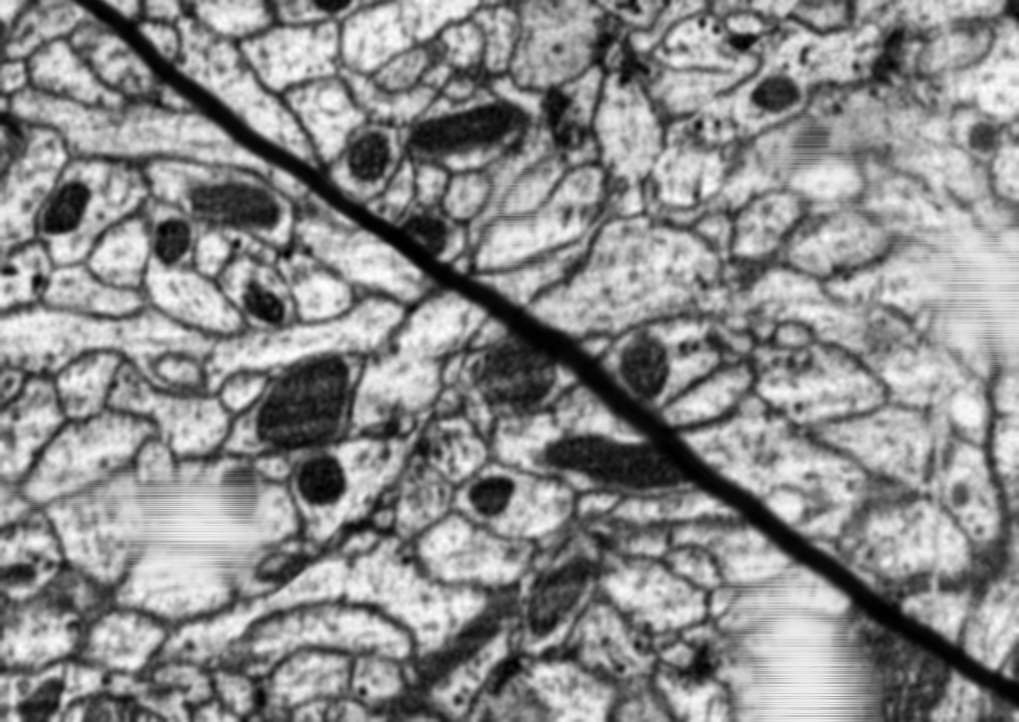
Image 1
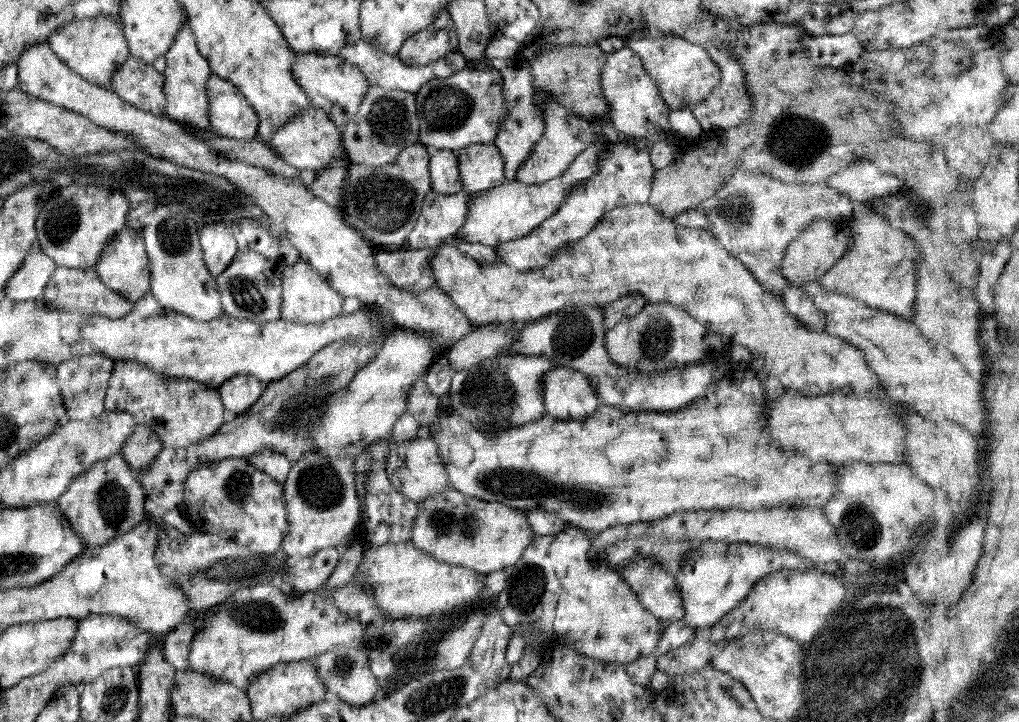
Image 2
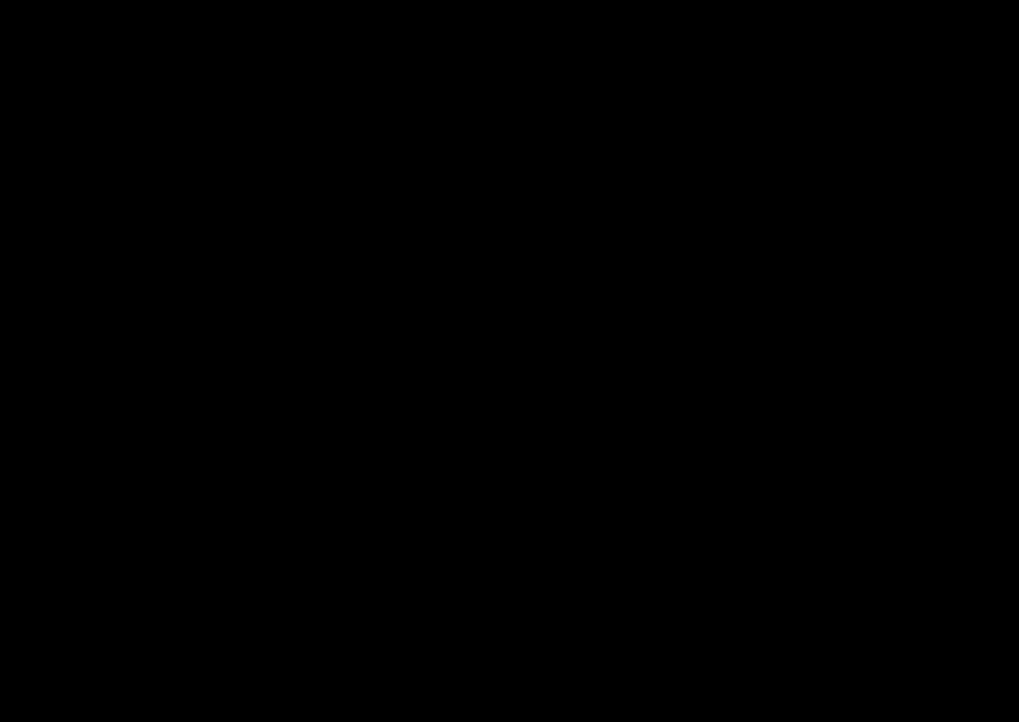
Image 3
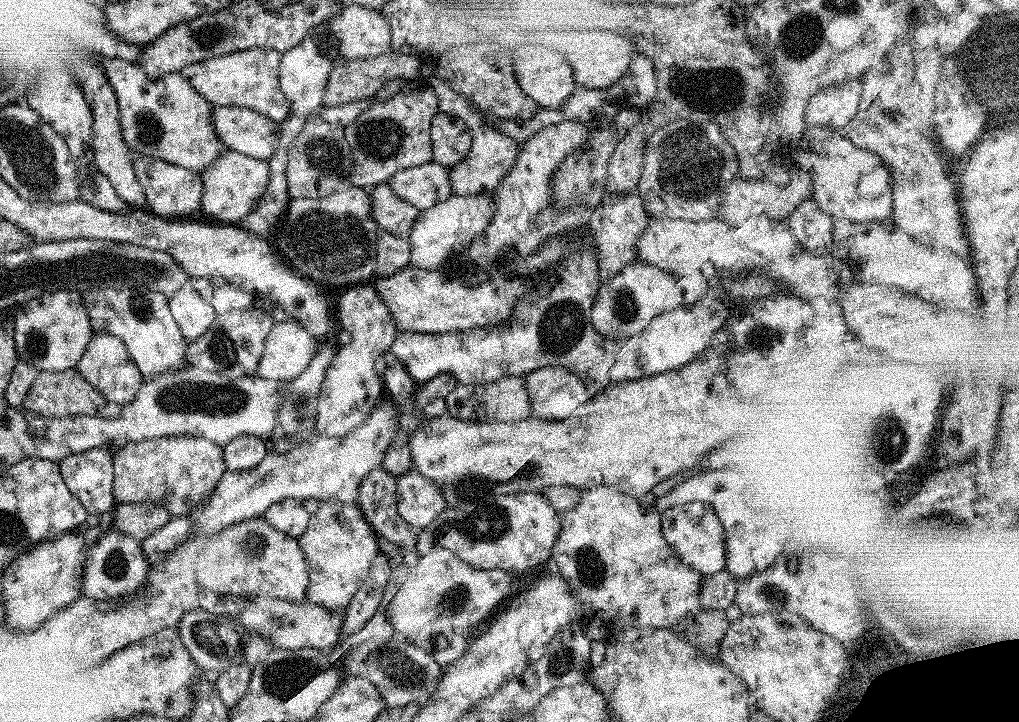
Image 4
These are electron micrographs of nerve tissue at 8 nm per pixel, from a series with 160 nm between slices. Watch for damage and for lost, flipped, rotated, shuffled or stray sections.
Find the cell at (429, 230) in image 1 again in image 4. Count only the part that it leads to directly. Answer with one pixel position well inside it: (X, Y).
(392, 256)

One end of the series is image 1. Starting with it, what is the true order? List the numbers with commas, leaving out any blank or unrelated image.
1, 2, 4

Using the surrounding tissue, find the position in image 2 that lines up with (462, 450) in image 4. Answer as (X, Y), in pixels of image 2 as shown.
(457, 430)

